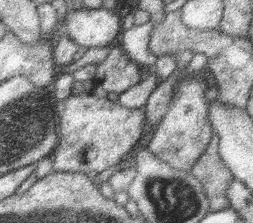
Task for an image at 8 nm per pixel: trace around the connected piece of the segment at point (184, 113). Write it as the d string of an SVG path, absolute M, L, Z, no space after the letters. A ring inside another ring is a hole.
M183 77L177 85L175 85L175 93L171 99L171 107L165 113L163 121L159 123L159 127L145 135L145 109L129 109L123 107L121 103L109 101L109 99L97 99L91 93L83 93L83 95L69 95L63 101L55 101L53 109L59 115L59 141L55 145L55 161L53 161L53 173L85 173L85 175L97 175L105 169L109 169L111 165L119 165L125 157L133 155L133 151L139 145L145 145L157 159L169 163L169 167L177 169L177 171L191 171L191 167L197 163L197 159L205 153L213 133L211 133L211 123L207 119L209 115L209 101L203 97L207 85L211 85L211 81L207 83L205 77Z

